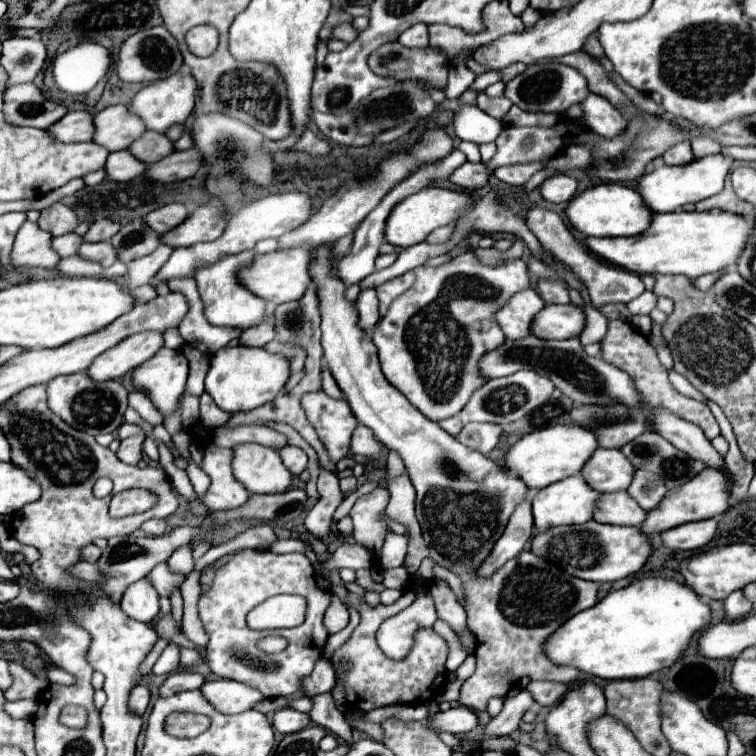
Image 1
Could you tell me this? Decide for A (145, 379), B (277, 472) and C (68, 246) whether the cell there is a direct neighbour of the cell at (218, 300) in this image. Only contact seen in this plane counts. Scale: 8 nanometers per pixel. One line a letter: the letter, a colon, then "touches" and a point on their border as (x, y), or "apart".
A: apart
B: apart
C: apart

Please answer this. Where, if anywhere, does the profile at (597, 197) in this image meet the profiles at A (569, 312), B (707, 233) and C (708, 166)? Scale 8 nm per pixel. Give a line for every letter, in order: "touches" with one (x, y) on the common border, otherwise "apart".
A: apart
B: touches (623, 236)
C: touches (642, 201)

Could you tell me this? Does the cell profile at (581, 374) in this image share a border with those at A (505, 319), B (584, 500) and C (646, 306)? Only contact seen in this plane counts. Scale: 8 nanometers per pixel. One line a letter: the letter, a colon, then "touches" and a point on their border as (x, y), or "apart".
A: touches (517, 338)
B: apart
C: apart

